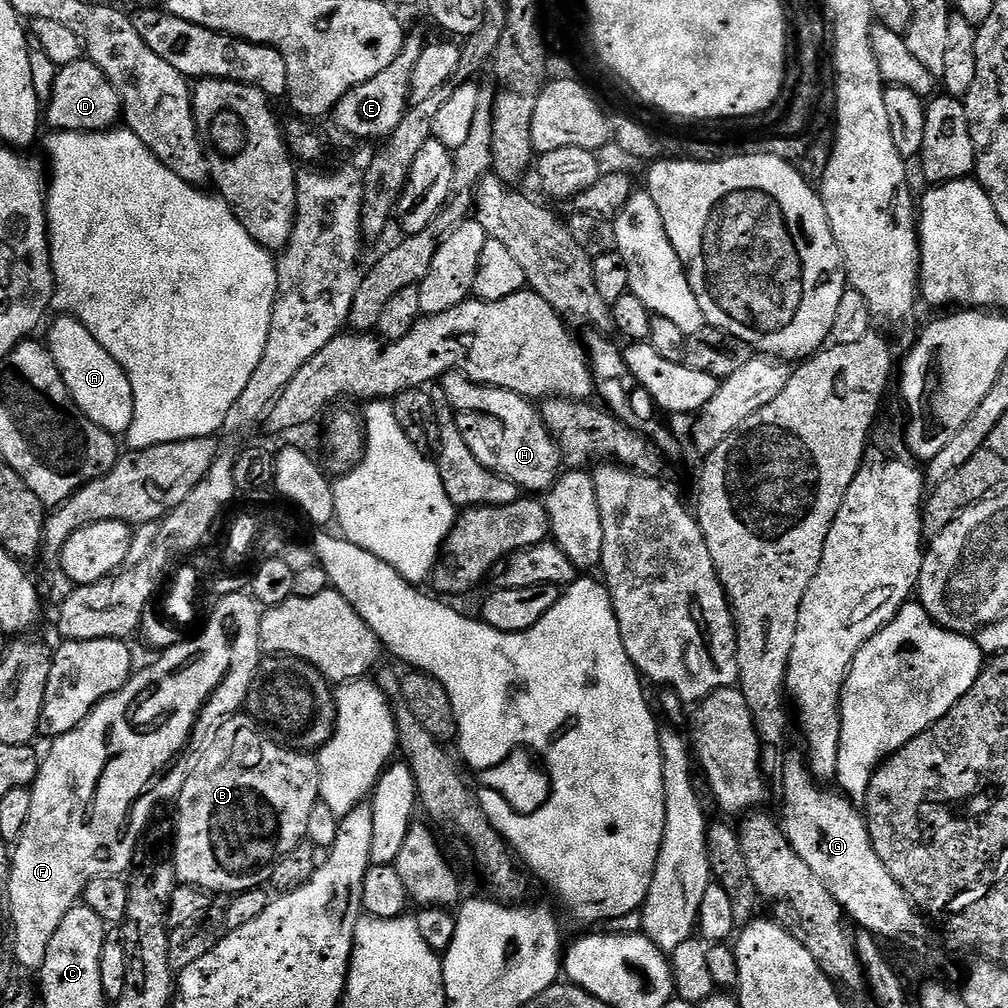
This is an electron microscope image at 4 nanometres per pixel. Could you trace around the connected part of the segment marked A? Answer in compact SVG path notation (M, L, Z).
M61 315L60 320L52 324L48 332L46 347L54 358L54 366L58 366L58 374L62 374L62 382L66 382L66 390L70 390L72 401L98 426L113 434L126 434L130 430L130 422L134 418L134 394L130 390L130 378L98 346L94 334L82 326L73 316Z

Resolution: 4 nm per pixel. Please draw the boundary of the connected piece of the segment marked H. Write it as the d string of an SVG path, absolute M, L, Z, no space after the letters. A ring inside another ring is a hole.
M447 372L440 377L439 387L448 391L452 399L450 405L453 413L476 412L499 420L500 425L493 430L493 440L484 440L475 449L478 462L486 466L494 474L514 482L528 494L544 494L556 483L556 477L561 475L562 461L552 435L546 430L544 418L539 411L524 397L501 388L487 388L484 384L476 384L467 380L461 372Z

